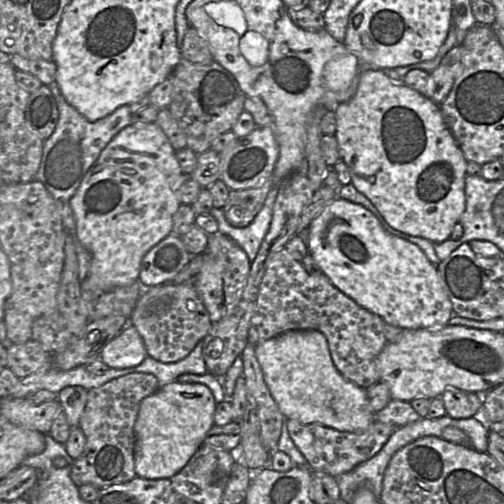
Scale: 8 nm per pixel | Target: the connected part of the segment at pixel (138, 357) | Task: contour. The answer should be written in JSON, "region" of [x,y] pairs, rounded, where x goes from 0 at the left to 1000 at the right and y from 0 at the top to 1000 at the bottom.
{"region":[[[258,639],[250,653],[206,688],[198,704],[198,712],[220,732],[274,726],[292,708],[284,673]]]}

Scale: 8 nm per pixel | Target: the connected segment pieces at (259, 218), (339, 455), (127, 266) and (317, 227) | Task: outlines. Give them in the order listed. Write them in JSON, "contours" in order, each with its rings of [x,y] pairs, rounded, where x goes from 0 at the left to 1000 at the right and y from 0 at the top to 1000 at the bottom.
{"contours":[[[[544,371],[532,383],[506,435],[484,452],[458,448],[444,429],[442,415],[423,411],[417,421],[433,440],[433,458],[462,474],[488,500],[498,522],[510,508],[518,482],[534,456],[550,383],[552,371]]],[[[581,831],[569,833],[569,849],[577,873],[605,907],[613,931],[659,946],[692,937],[740,907],[786,851],[782,843],[744,835],[724,855],[698,859],[671,855],[635,841],[603,843]]],[[[308,242],[250,250],[200,302],[139,397],[157,478],[181,508],[177,548],[192,550],[200,571],[224,573],[278,558],[286,508],[343,462],[343,431],[359,407],[353,373],[361,347],[349,300]]],[[[667,393],[613,448],[615,502],[663,567],[712,607],[798,653],[879,653],[901,625],[865,528],[808,476],[774,464],[714,405]]]]}

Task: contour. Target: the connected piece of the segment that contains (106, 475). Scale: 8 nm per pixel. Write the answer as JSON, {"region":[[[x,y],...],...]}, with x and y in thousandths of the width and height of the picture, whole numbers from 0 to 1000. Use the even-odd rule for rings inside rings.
{"region":[[[270,738],[228,750],[175,776],[175,794],[157,837],[157,847],[171,867],[171,881],[163,901],[153,911],[145,911],[141,929],[141,948],[151,964],[183,960],[202,970],[226,960],[256,956],[270,946],[266,917],[268,837],[280,798],[315,770],[313,752],[304,742]]]}

